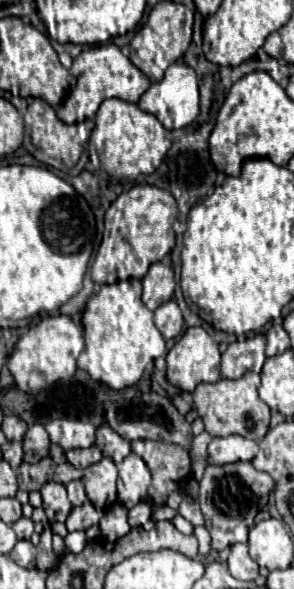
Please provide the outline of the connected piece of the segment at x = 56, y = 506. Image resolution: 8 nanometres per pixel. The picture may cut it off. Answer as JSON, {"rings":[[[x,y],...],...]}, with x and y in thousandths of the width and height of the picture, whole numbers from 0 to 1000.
{"rings":[[[170,817],[136,830],[136,837],[143,837],[143,847],[150,847],[156,878],[170,885],[218,888],[224,878],[238,874],[238,868],[245,868],[245,854],[224,844],[224,827],[211,820]]]}

